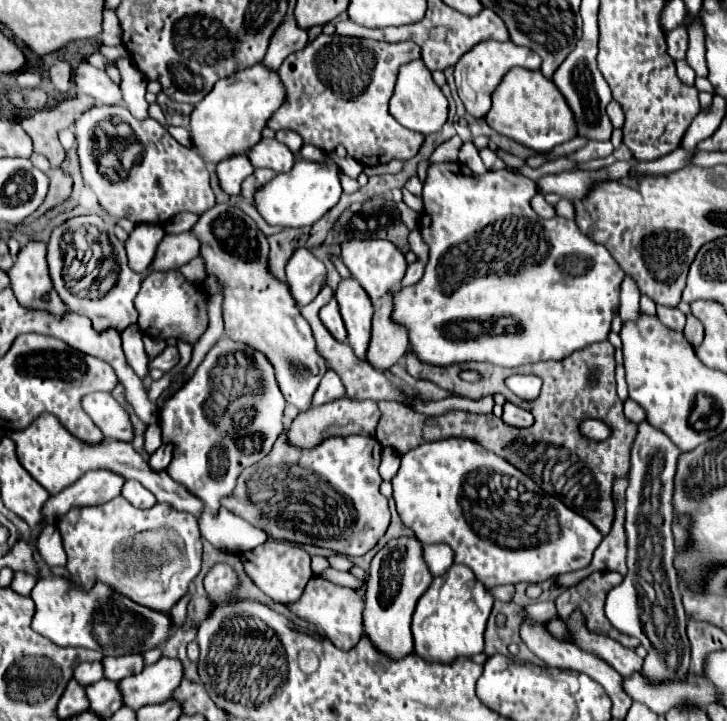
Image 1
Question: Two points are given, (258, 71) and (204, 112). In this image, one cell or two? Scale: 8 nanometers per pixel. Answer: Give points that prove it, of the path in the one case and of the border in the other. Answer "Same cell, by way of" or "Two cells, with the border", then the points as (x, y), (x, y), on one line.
Same cell, by way of (231, 93)

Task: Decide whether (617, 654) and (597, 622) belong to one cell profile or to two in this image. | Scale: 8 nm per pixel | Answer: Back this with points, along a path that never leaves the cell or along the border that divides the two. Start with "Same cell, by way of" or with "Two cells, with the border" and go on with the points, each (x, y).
Two cells, with the border (565, 621), (574, 610), (580, 609), (586, 617), (588, 628), (592, 632), (609, 636), (623, 644), (626, 648), (635, 649)

